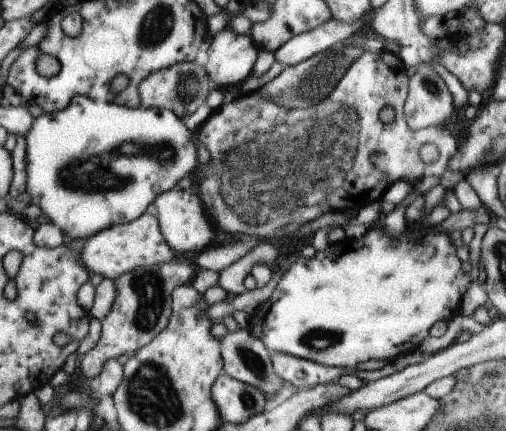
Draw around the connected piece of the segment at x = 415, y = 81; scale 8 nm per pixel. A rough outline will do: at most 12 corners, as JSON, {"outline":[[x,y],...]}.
{"outline":[[419,65],[408,80],[410,127],[444,126],[454,105],[442,75]]}

